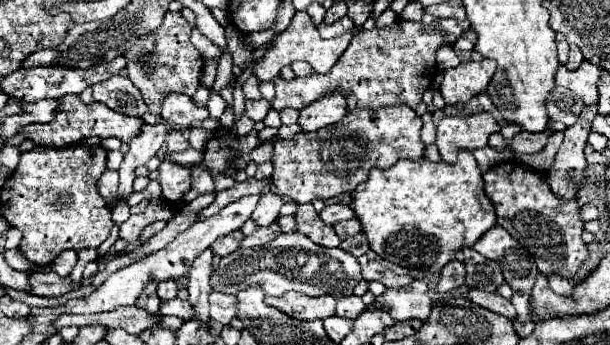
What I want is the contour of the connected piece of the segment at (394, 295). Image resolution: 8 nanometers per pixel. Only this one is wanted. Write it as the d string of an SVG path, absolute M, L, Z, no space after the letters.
M415 279L411 285L387 289L387 293L377 297L371 307L389 305L391 317L395 321L409 321L409 319L427 321L427 317L431 315L431 307L433 307L427 291L429 291L427 283Z

